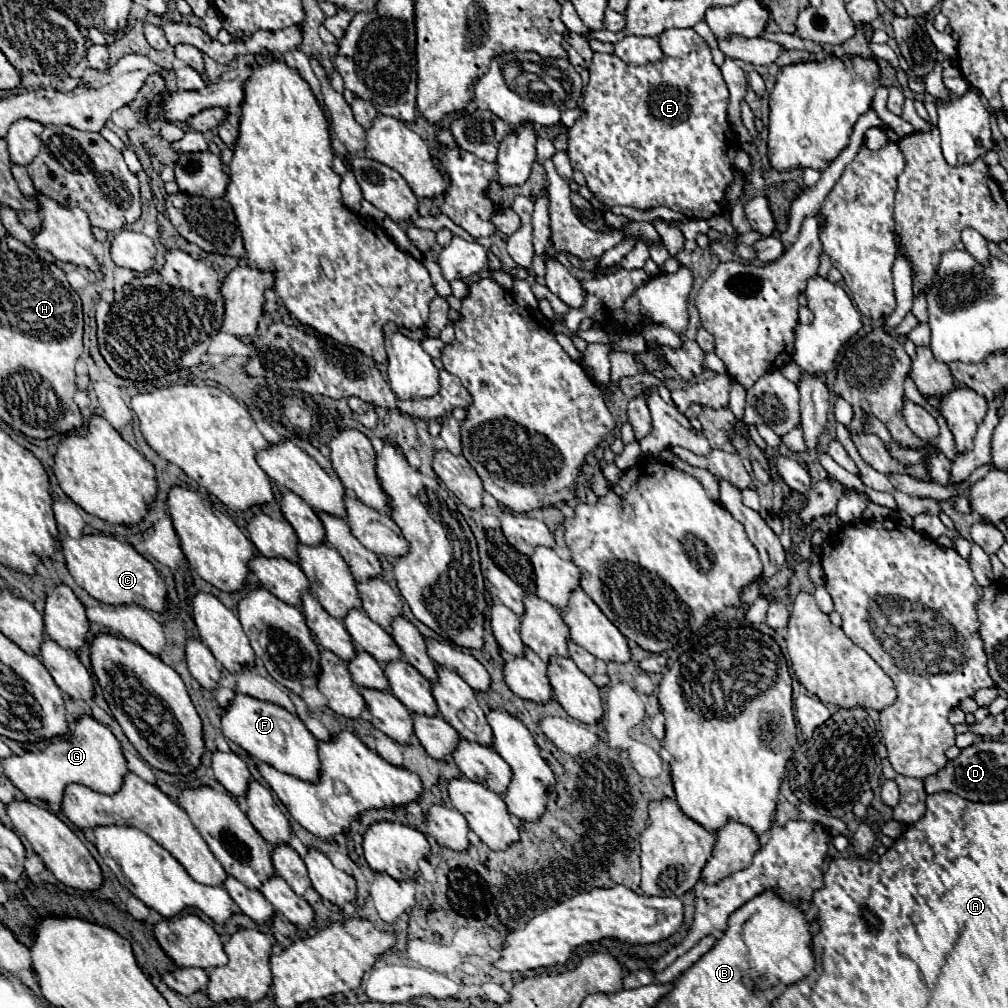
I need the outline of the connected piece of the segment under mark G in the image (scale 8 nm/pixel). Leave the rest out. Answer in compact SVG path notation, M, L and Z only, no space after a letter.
M90 716L78 718L68 736L54 738L42 752L26 752L24 756L10 756L4 760L4 774L10 778L10 782L22 790L26 798L38 798L50 806L62 804L64 788L72 782L88 786L94 792L116 794L122 788L128 772L130 770L116 736Z

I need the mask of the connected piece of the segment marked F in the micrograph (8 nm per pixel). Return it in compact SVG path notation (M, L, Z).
M236 694L236 698L224 710L222 734L244 748L250 756L256 756L280 772L296 776L304 782L318 782L320 778L322 768L318 758L318 740L308 732L300 718L292 716L288 710L276 704Z

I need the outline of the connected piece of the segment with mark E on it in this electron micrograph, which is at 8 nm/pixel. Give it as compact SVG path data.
M670 28L664 30L660 36L660 46L664 50L664 56L656 62L648 62L642 66L634 66L628 64L624 60L620 60L616 54L594 54L592 66L590 66L590 82L584 88L584 110L586 116L578 118L576 124L568 130L568 148L566 154L570 158L572 168L580 170L586 178L588 188L604 202L610 206L632 206L638 210L648 210L648 208L656 208L656 206L668 206L674 212L684 214L686 218L710 218L714 214L722 214L726 208L726 200L724 200L724 192L726 188L732 184L732 174L734 174L734 154L736 154L736 134L730 128L728 122L728 88L724 86L724 78L720 74L720 68L712 62L712 54L710 54L710 46L706 44L706 40L696 34L692 28Z

